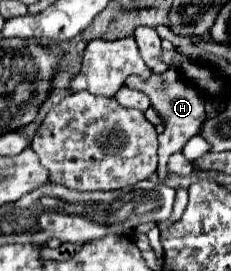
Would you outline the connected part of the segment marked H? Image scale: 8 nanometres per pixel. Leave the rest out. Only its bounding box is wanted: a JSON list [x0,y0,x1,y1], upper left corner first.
[125,68,207,180]

